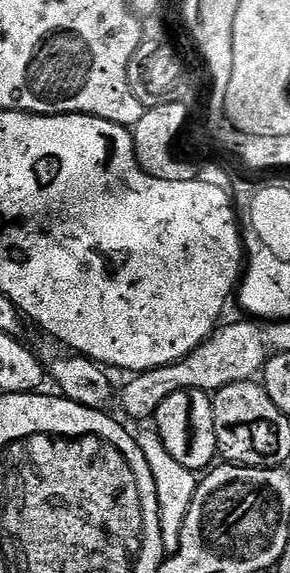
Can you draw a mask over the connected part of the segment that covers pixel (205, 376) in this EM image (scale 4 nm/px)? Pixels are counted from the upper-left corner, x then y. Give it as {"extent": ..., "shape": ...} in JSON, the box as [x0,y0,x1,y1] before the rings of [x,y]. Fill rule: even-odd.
{"extent":[122,322,270,419],"shape":[[[255,322],[234,323],[228,327],[221,326],[214,334],[211,334],[209,340],[205,341],[200,347],[194,349],[184,359],[178,360],[174,364],[168,364],[164,367],[148,369],[143,373],[135,374],[125,385],[122,391],[122,407],[125,413],[134,419],[153,418],[155,411],[164,399],[176,391],[180,390],[200,390],[202,392],[215,393],[223,387],[233,382],[248,381],[255,378],[266,365],[266,360],[270,356],[270,351],[266,343],[265,332],[262,327],[258,327]]]}

